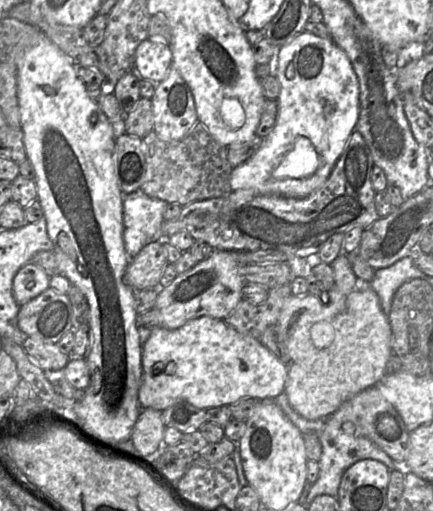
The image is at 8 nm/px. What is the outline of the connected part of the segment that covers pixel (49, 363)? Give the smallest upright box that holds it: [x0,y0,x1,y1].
[22,336,71,371]

